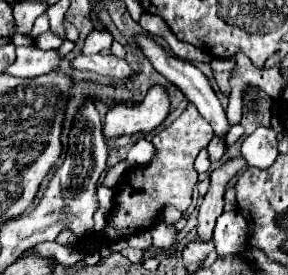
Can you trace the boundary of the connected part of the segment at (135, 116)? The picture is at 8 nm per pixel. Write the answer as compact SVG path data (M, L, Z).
M154 85L140 105L128 107L124 103L112 105L104 119L104 137L114 139L142 131L154 131L162 125L170 109L168 93L162 85Z

